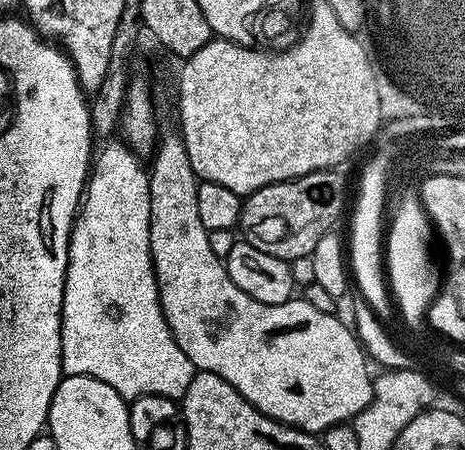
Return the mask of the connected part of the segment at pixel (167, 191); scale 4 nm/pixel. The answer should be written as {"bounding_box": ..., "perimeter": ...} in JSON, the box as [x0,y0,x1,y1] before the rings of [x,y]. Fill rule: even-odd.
{"bounding_box":[148,130,374,433],"perimeter":[[[163,130],[161,132],[152,152],[153,159],[154,164],[151,162],[148,167],[150,173],[150,200],[152,201],[152,209],[150,210],[150,252],[154,262],[154,275],[158,279],[158,295],[162,299],[162,312],[168,321],[168,329],[172,329],[172,337],[176,337],[176,345],[180,345],[180,349],[184,349],[188,361],[192,361],[192,365],[198,371],[216,373],[216,377],[224,377],[224,381],[228,381],[228,385],[232,385],[232,389],[236,389],[236,393],[240,393],[240,397],[247,399],[257,411],[289,427],[311,433],[321,433],[330,427],[353,421],[370,404],[374,392],[374,379],[372,374],[370,375],[371,364],[368,362],[368,355],[355,332],[349,326],[346,328],[338,320],[339,316],[337,314],[320,313],[320,309],[312,309],[312,305],[308,305],[305,298],[302,297],[292,297],[286,303],[280,305],[264,305],[260,301],[248,297],[248,293],[241,291],[236,285],[236,281],[232,281],[232,277],[228,277],[225,262],[218,259],[216,253],[212,253],[212,245],[208,245],[210,232],[204,229],[204,225],[200,221],[200,213],[196,210],[196,189],[200,180],[194,174],[192,165],[188,161],[188,149],[177,130]]]}

